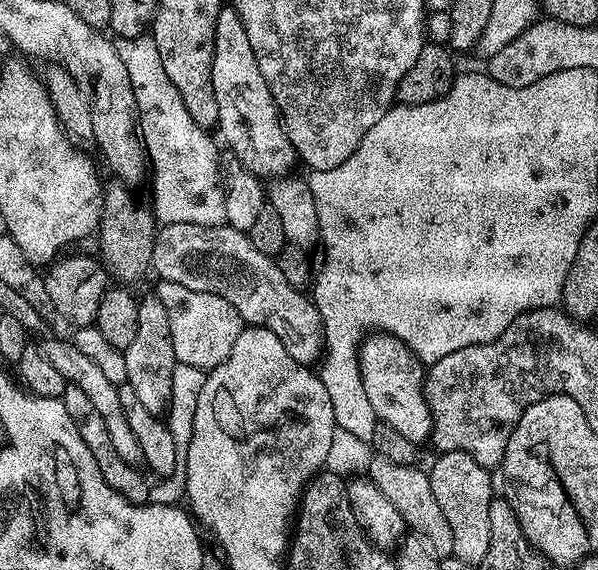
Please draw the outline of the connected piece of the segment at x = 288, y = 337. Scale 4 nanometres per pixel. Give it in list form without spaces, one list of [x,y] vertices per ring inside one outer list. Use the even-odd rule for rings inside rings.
[[[200,224],[162,226],[154,235],[152,270],[153,273],[159,274],[157,277],[161,281],[184,284],[184,288],[192,288],[196,292],[212,292],[228,300],[228,304],[232,304],[232,308],[240,312],[243,323],[268,327],[280,340],[280,344],[288,348],[288,356],[292,356],[292,360],[303,364],[314,364],[319,361],[324,350],[320,312],[307,295],[306,298],[302,295],[305,293],[299,287],[288,284],[288,280],[284,280],[277,261],[271,255],[252,248],[249,233],[225,224],[220,226],[201,226]]]

